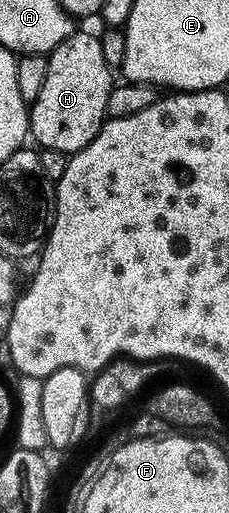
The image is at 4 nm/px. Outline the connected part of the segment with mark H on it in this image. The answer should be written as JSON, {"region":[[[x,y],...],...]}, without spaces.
{"region":[[[80,30],[73,31],[69,40],[55,48],[47,61],[45,85],[30,108],[30,136],[40,143],[41,149],[75,154],[98,138],[109,119],[108,103],[112,100],[114,72],[106,66],[101,37]]]}

